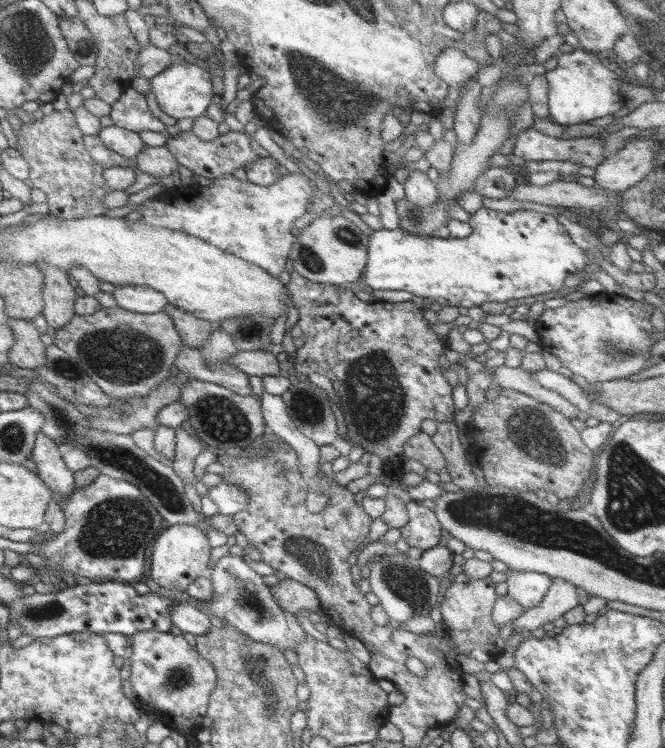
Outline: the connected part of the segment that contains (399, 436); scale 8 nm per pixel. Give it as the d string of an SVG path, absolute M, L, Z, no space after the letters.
M295 271L291 276L286 288L299 314L297 328L304 337L292 369L302 376L318 372L331 380L346 422L346 440L382 458L384 467L393 479L396 478L403 472L404 444L421 431L422 420L450 422L455 417L453 386L445 379L438 360L448 349L448 342L428 327L424 309L412 301L362 301L352 289L312 283Z

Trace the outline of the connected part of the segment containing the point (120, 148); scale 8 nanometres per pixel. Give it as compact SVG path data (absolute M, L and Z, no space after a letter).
M118 126L102 128L98 136L106 148L114 150L124 158L134 159L141 150L144 150L145 144L140 134Z

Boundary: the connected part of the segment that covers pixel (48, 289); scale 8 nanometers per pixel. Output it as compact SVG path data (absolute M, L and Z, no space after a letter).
M37 264L44 272L43 312L47 323L55 329L62 328L75 315L75 302L79 297L70 284L69 274L54 266Z

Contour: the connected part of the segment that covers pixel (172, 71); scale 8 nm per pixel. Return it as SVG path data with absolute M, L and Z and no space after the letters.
M173 56L174 64L170 64L168 70L156 74L150 80L151 90L162 110L168 116L176 120L193 118L204 115L206 108L210 106L212 97L215 95L212 89L212 76L201 65L191 64L181 57Z

